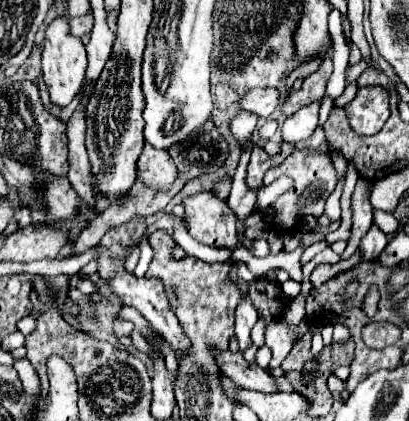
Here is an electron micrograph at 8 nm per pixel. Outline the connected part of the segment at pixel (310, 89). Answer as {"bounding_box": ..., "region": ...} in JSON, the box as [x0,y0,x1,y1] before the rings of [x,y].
{"bounding_box":[283,56,333,116],"region":[[[327,56],[321,62],[321,66],[313,74],[309,74],[305,78],[301,90],[293,92],[287,98],[287,102],[283,104],[283,114],[285,116],[291,116],[299,108],[303,108],[303,106],[307,106],[311,102],[319,102],[325,96],[325,88],[327,88],[327,80],[329,80],[331,72],[333,72],[333,60],[331,60],[331,56]]]}

